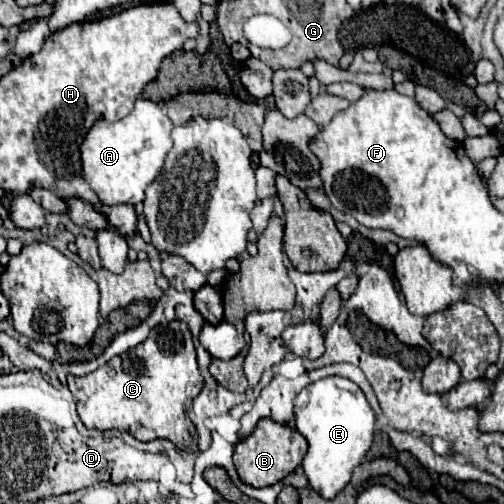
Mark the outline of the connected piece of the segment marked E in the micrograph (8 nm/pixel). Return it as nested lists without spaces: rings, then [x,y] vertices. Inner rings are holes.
[[[329,376],[303,388],[295,398],[295,428],[309,442],[303,472],[309,486],[321,498],[335,498],[351,480],[353,468],[365,458],[375,432],[375,414],[357,384],[341,376]]]

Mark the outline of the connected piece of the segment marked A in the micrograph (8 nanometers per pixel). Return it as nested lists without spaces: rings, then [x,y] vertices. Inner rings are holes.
[[[139,98],[133,112],[117,122],[97,120],[79,146],[83,180],[95,190],[105,206],[135,206],[143,202],[145,188],[161,172],[171,150],[171,130],[173,122],[167,118],[167,112],[145,98]]]

